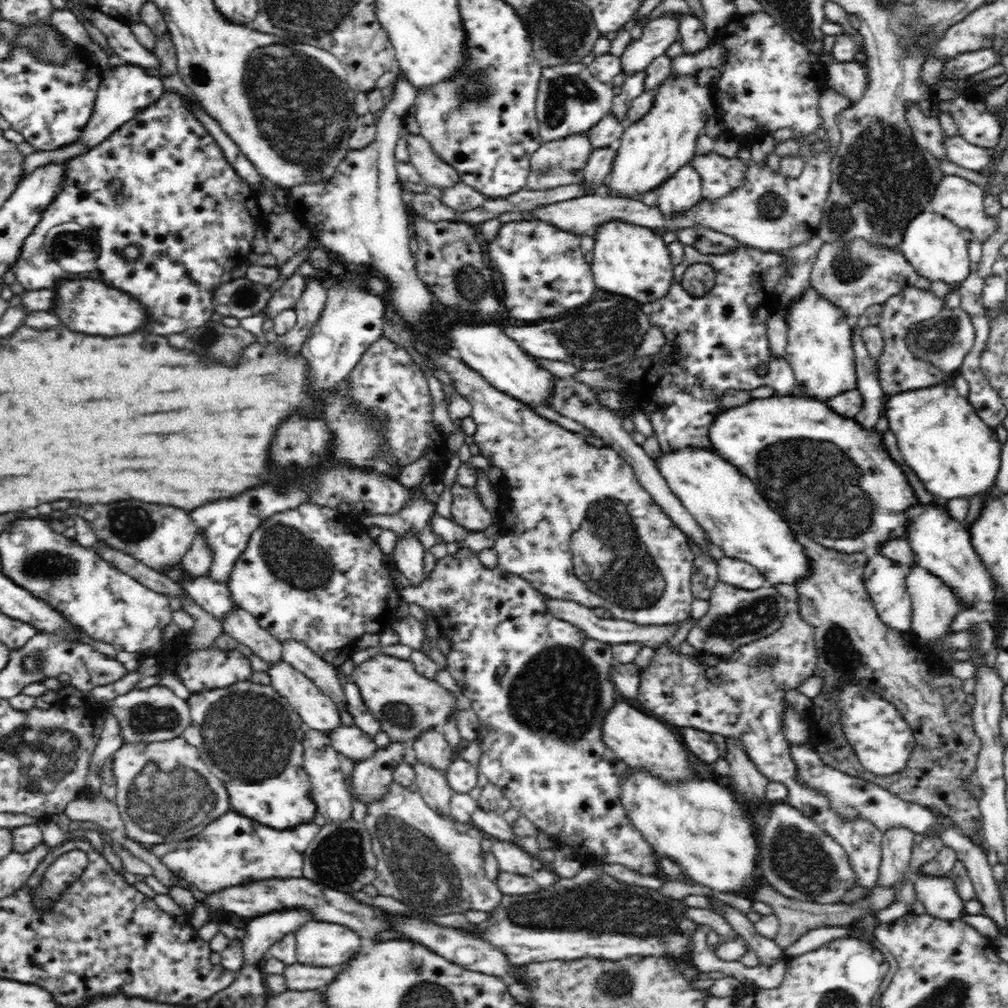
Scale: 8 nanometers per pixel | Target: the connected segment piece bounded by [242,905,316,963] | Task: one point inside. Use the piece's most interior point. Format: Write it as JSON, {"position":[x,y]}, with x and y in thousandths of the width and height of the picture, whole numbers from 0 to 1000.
{"position":[259,923]}

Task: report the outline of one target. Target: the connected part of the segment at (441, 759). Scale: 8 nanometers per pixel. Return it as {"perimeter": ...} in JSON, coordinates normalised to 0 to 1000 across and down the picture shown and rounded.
{"perimeter":[[[435,719],[421,721],[411,733],[411,744],[415,754],[425,756],[438,765],[451,752],[447,736]]]}

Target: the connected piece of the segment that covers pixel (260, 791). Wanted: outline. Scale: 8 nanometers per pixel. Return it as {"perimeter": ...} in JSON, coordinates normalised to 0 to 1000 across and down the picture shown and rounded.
{"perimeter":[[[246,674],[230,677],[222,683],[212,682],[190,688],[184,695],[188,700],[188,716],[183,724],[183,731],[191,737],[200,755],[220,775],[228,805],[274,822],[309,813],[314,800],[300,760],[303,719],[284,691],[277,688],[269,679],[256,679]]]}

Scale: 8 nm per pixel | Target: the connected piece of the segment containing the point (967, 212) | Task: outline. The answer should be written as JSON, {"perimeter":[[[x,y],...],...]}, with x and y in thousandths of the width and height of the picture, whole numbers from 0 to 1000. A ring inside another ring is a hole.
{"perimeter":[[[937,172],[929,182],[922,204],[926,209],[950,221],[952,225],[964,226],[970,238],[976,240],[988,228],[988,218],[978,218],[975,214],[974,190],[975,186],[960,177]]]}

